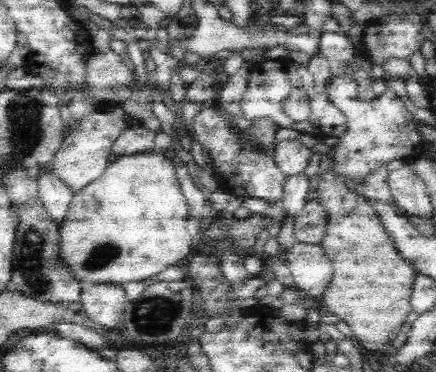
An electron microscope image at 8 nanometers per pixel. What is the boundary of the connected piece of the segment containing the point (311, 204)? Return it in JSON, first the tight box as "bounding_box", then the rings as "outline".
{"bounding_box":[295,199,327,244],"outline":[[[306,199],[296,219],[295,235],[299,242],[318,244],[323,238],[327,215],[316,199]]]}

